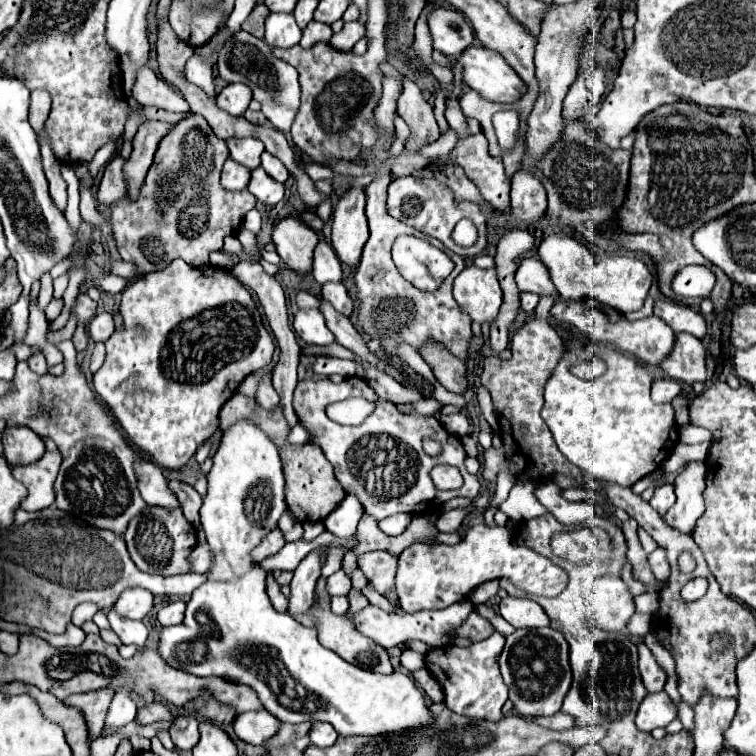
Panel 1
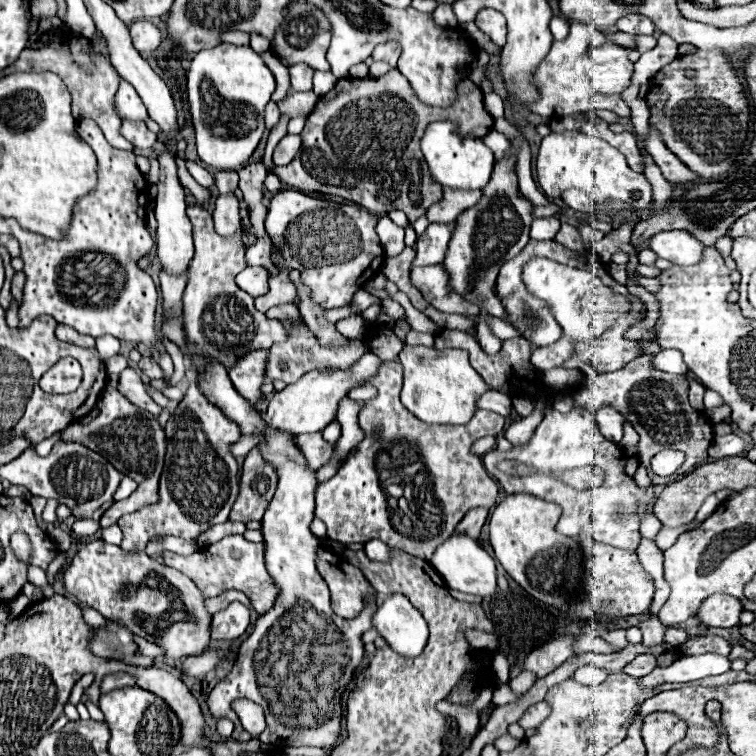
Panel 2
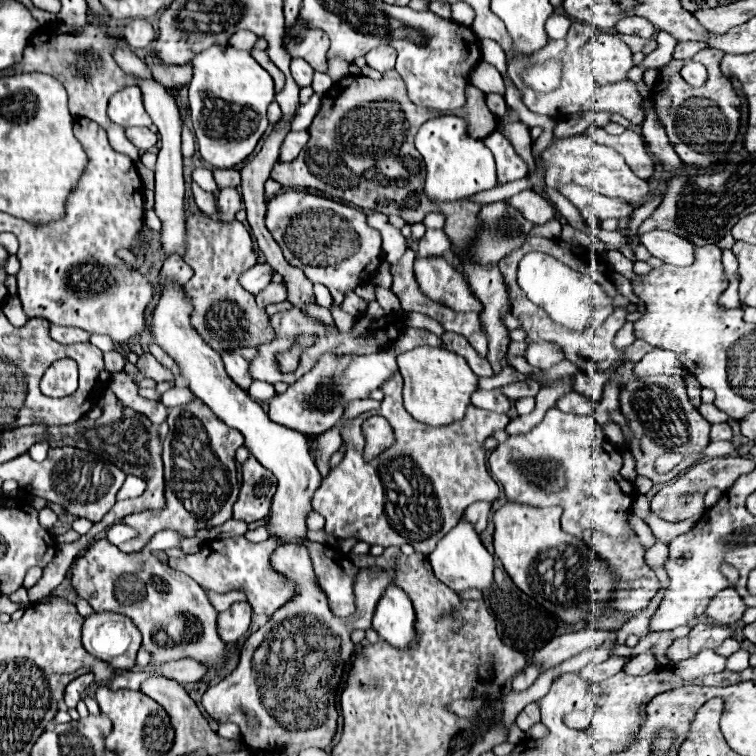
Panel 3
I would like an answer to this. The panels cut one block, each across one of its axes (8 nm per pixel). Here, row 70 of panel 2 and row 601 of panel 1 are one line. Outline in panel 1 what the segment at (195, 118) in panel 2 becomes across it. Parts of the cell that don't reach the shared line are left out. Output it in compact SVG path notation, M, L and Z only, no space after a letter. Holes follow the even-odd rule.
M252 422L234 424L224 432L220 448L214 454L214 466L208 472L208 494L200 508L200 522L212 552L212 564L206 582L192 592L184 620L178 626L162 628L158 640L158 654L162 660L168 666L194 676L220 676L236 684L252 686L258 692L262 706L282 722L298 724L320 720L330 722L340 736L370 738L430 726L434 716L412 676L406 672L392 672L386 676L348 664L336 656L336 652L320 646L316 628L306 628L292 616L274 610L266 594L268 572L252 560L250 552L278 526L284 510L284 474L276 444L272 444L272 440L268 440L268 436L264 436Z

